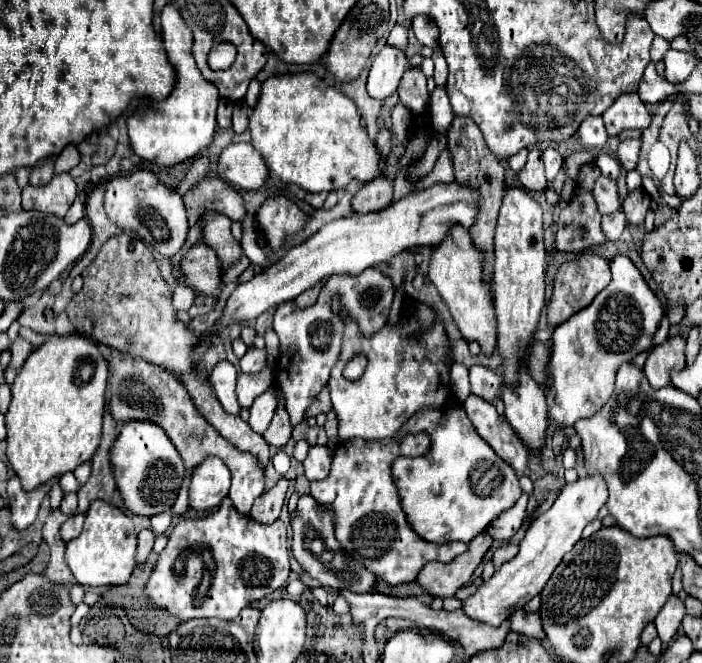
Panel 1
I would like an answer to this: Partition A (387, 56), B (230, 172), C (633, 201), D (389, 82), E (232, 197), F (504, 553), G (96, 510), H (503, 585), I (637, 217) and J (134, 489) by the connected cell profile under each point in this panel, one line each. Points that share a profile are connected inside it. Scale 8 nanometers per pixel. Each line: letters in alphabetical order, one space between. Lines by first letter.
A D
B
C I
E
F
G
H
J

